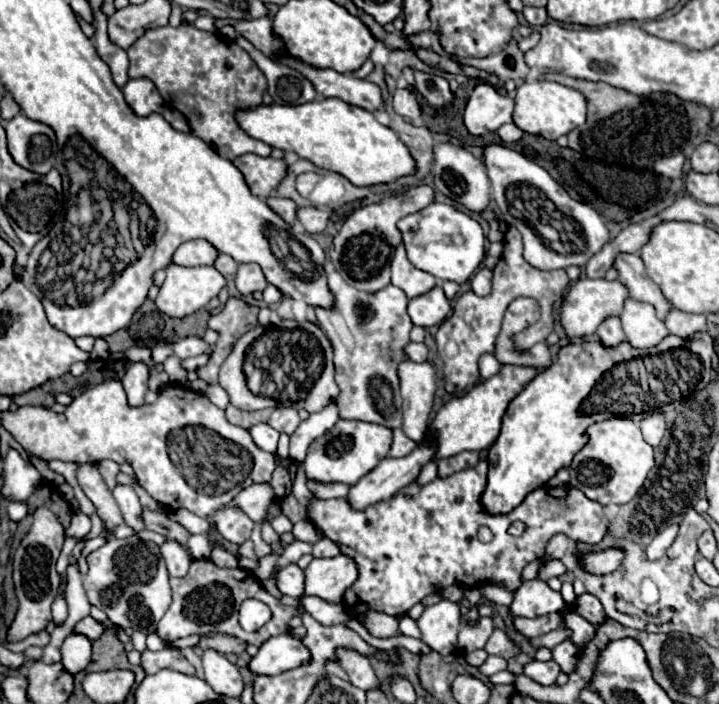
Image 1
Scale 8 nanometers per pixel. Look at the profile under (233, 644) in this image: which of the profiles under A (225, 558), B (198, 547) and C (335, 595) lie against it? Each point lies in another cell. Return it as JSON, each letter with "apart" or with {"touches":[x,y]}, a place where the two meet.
{"A":"apart","B":"apart","C":"apart"}

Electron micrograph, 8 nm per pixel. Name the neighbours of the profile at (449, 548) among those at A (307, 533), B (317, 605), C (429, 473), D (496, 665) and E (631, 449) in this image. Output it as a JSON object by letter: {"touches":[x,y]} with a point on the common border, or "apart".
{"A":{"touches":[316,525]},"B":{"touches":[348,609]},"C":{"touches":[426,483]},"D":"apart","E":{"touches":[586,496]}}

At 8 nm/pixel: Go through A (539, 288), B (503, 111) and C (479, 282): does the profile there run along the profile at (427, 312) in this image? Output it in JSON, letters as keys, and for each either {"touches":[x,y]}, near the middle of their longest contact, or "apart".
{"A":{"touches":[447,317]},"B":"apart","C":"apart"}

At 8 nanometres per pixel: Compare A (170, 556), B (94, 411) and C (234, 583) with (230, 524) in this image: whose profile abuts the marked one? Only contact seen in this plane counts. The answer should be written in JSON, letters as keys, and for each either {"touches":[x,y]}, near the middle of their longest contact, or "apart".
{"A":"apart","B":{"touches":[217,509]},"C":"apart"}

